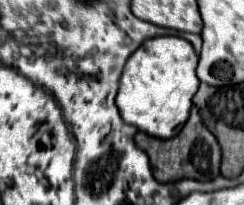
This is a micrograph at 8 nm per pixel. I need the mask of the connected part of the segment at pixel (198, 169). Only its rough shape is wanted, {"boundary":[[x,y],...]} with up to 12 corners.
{"boundary":[[196,106],[174,138],[136,134],[154,178],[214,180],[220,146]]}

